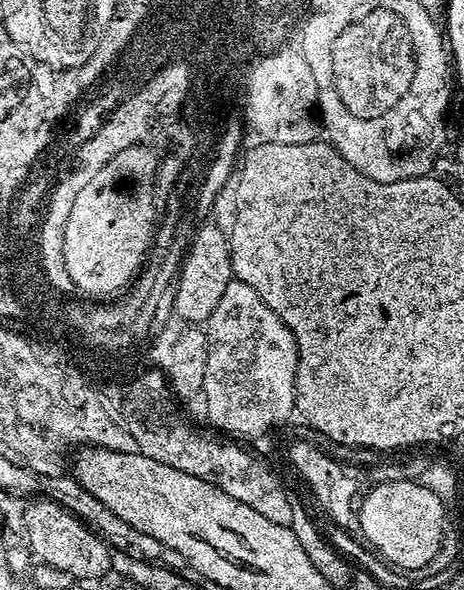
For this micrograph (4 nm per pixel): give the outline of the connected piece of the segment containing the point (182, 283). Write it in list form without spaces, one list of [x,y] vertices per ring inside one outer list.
[[[214,226],[196,229],[177,278],[177,293],[174,296],[175,312],[186,317],[191,326],[204,325],[215,310],[215,306],[219,306],[219,298],[223,298],[223,290],[227,290],[227,286],[234,279],[228,235]]]

